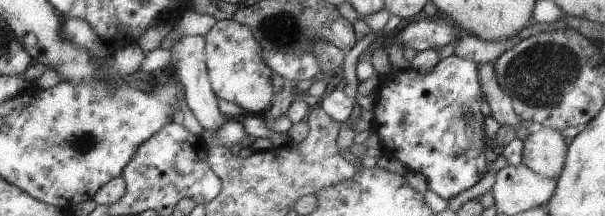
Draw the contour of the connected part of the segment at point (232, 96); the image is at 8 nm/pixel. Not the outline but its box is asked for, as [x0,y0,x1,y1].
[205,19,273,116]

